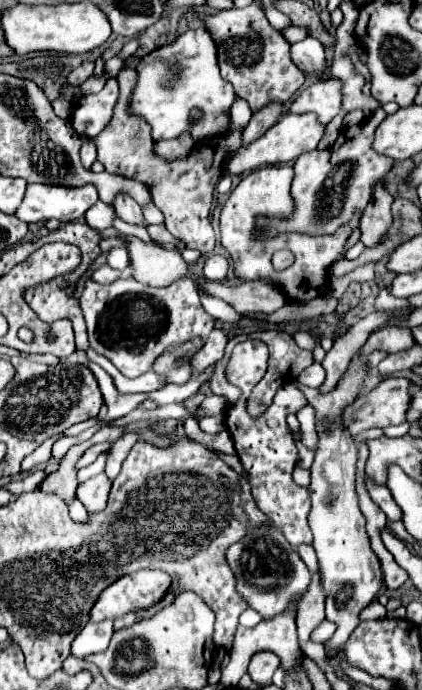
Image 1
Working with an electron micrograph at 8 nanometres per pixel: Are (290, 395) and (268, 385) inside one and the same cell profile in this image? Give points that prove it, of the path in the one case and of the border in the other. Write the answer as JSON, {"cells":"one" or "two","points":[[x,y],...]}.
{"cells":"two","points":[[249,391],[248,412],[252,416],[259,416],[271,405],[279,387],[293,383]]}

